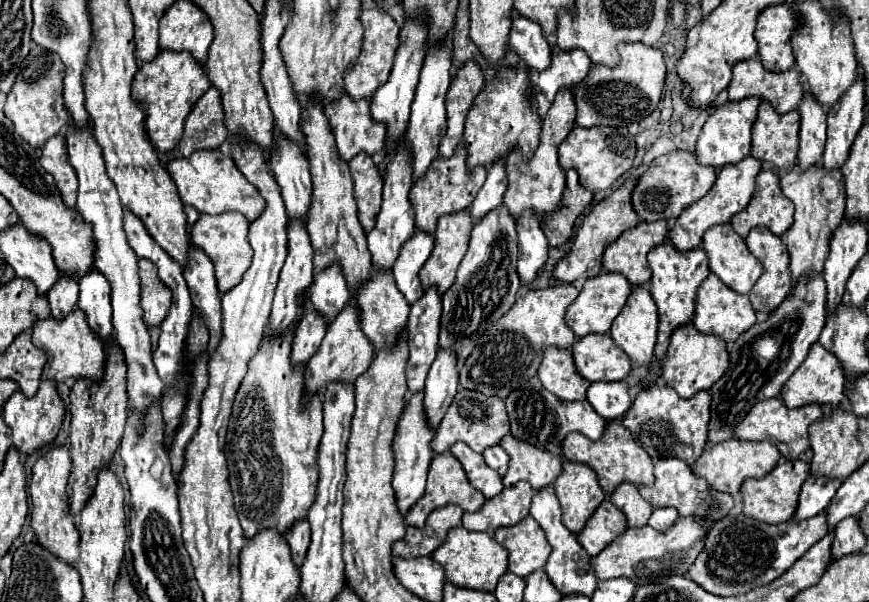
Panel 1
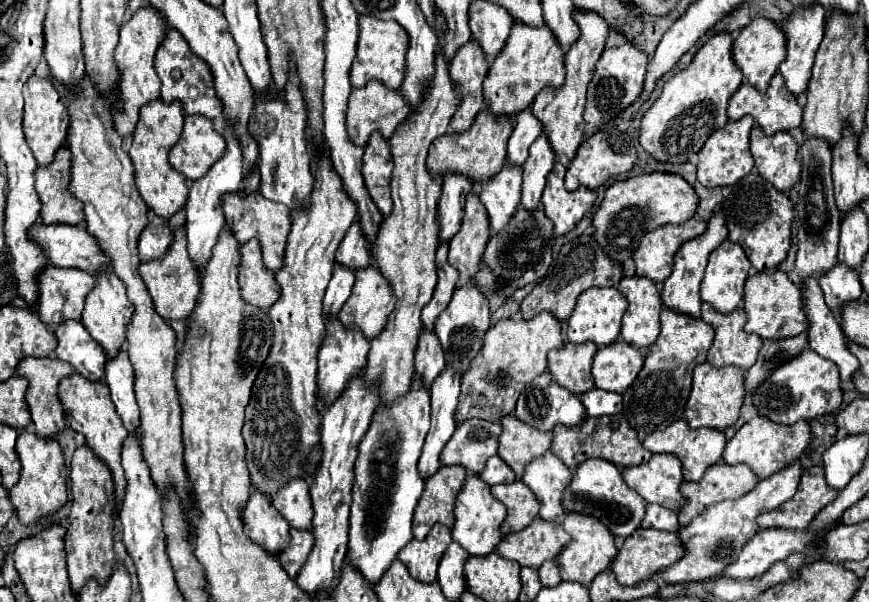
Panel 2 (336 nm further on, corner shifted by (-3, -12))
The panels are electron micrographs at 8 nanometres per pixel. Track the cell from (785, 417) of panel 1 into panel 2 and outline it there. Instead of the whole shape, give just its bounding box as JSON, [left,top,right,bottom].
[723,417,813,479]

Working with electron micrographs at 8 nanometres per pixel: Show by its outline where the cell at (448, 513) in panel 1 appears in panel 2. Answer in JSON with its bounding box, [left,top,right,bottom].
[397,525,453,583]

